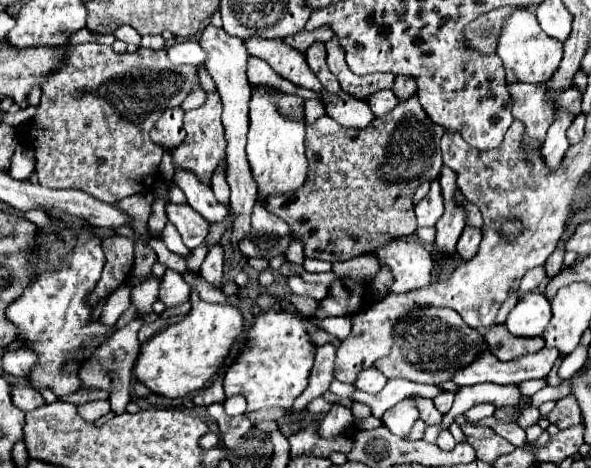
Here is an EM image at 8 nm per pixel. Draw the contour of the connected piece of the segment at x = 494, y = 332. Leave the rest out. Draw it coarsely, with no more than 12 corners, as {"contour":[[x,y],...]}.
{"contour":[[506,326],[484,330],[498,360],[544,348],[544,338],[514,338]]}

